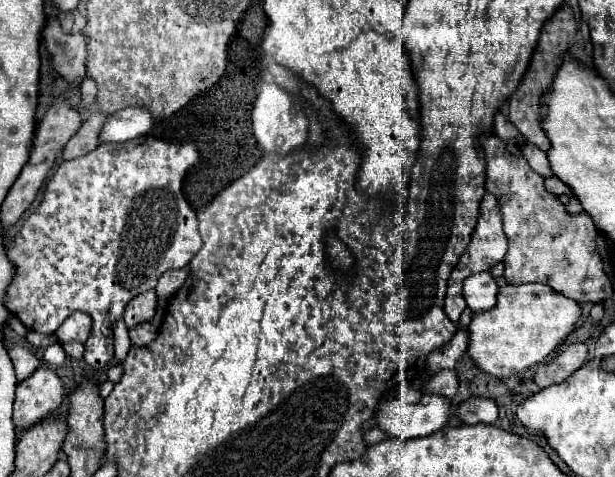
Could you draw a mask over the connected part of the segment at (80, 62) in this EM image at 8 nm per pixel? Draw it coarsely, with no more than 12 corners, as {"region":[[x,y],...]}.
{"region":[[49,17],[43,43],[53,67],[79,85],[85,75],[85,33],[63,33]]}

